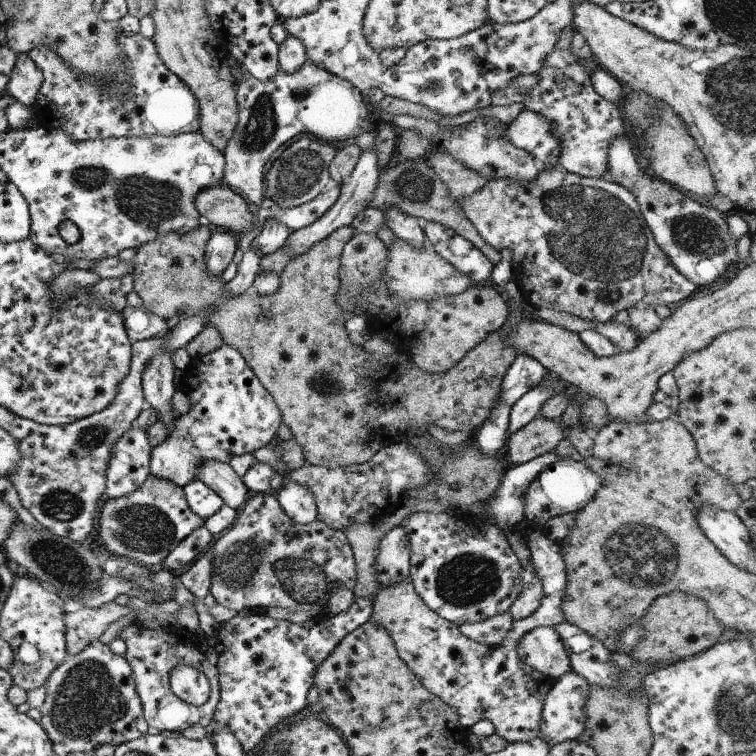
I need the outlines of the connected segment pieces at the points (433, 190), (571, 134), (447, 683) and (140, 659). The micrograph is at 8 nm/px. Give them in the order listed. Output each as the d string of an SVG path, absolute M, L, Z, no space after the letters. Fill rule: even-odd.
M405 160L386 167L379 176L376 190L376 199L371 205L379 203L379 207L398 207L403 213L419 217L426 221L436 221L455 230L459 235L466 237L476 248L479 248L496 266L501 260L501 252L488 244L474 223L464 214L459 204L451 197L445 182L426 164L425 160Z
M570 48L567 50L554 49L538 72L542 78L540 83L530 90L530 101L525 102L522 107L543 114L552 123L557 124L557 126L554 126L554 130L561 146L559 165L564 170L581 177L602 179L608 170L609 146L617 139L626 138L628 140L624 129L625 115L616 103L608 102L594 90L591 75L584 66L578 64L582 61L584 60L579 60L571 54Z
M524 518L518 522L517 530L523 534L527 546L531 550L531 564L540 579L543 588L543 599L539 607L526 618L515 620L512 628L505 634L503 641L490 648L488 645L476 642L460 632L459 626L438 616L431 611L422 597L415 591L410 579L394 583L380 590L373 600L373 611L369 616L369 622L379 625L388 631L390 638L394 641L400 660L413 672L428 692L435 694L442 702L453 706L459 714L459 722L469 729L480 721L490 721L498 733L506 742L527 743L533 738L540 736L541 716L544 701L548 692L553 687L555 680L535 671L521 661L517 653L518 641L529 630L536 627L554 627L563 623L564 617L561 609L563 592L567 585L566 567L563 563L558 544L544 534L542 527Z
M138 621L124 627L119 638L126 643L125 659L130 663L135 678L135 689L141 698L141 706L146 722L160 732L163 730L183 731L188 726L198 723L210 729L220 696L219 672L216 665L210 664L205 653L199 651L197 641L190 640L177 630L158 628L148 629ZM177 664L189 664L202 671L209 682L208 700L200 706L194 706L180 700L170 690L170 671Z

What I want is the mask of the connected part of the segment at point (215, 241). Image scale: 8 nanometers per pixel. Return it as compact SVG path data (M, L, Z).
M225 230L224 233L216 233L206 243L203 262L207 272L217 279L232 262L234 252L238 247L238 237Z

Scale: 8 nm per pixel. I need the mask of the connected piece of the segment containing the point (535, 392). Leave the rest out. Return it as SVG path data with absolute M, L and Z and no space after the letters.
M551 383L548 385L540 384L526 392L520 400L517 400L509 414L507 438L540 416L541 404L544 404L544 401L554 394L558 393L555 392L555 387Z

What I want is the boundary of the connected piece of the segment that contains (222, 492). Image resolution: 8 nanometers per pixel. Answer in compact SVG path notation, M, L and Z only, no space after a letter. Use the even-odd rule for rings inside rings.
M213 461L204 463L197 471L197 478L221 496L224 505L228 505L235 511L240 510L250 496L241 476L229 463L214 463Z

